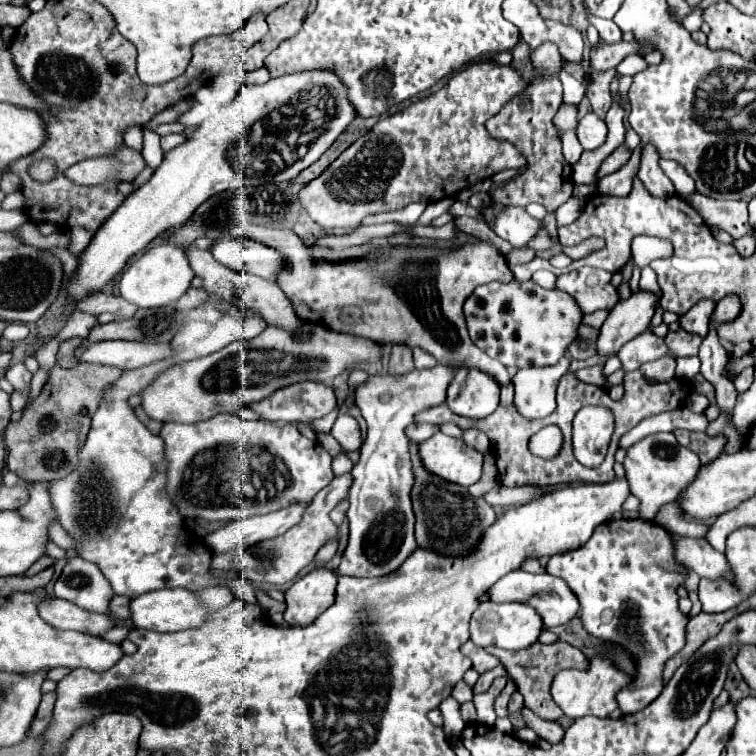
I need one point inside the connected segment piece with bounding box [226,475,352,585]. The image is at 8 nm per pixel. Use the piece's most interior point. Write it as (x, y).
(279, 560)

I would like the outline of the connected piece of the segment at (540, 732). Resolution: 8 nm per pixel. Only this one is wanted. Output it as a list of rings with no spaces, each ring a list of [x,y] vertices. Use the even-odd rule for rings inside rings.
[[[524,707],[524,709],[520,711],[520,715],[522,715],[522,719],[526,721],[526,727],[534,729],[538,737],[548,739],[550,743],[558,743],[558,741],[564,737],[564,729],[560,727],[560,723],[542,719],[542,717],[538,717],[536,713],[530,713],[528,707]]]

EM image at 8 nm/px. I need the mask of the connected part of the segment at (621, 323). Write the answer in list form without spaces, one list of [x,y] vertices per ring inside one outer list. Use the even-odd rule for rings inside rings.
[[[648,291],[632,293],[630,299],[616,303],[608,319],[600,327],[596,353],[604,357],[612,357],[620,351],[624,343],[628,343],[644,329],[648,329],[656,303],[658,303],[658,297]]]

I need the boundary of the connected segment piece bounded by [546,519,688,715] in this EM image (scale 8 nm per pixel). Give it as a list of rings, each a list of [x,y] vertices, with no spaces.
[[[612,519],[612,521],[606,521],[606,523],[598,525],[598,527],[596,527],[596,533],[592,533],[592,537],[588,539],[586,545],[582,545],[580,549],[574,549],[572,553],[558,553],[556,557],[550,557],[550,561],[548,561],[548,565],[546,565],[546,571],[548,571],[550,575],[564,577],[564,581],[568,583],[568,587],[576,593],[576,597],[578,597],[578,601],[580,601],[580,607],[582,607],[580,617],[582,617],[584,627],[588,629],[588,633],[594,635],[594,637],[598,637],[598,639],[606,639],[606,641],[620,643],[628,653],[632,653],[632,655],[636,657],[636,661],[638,661],[636,681],[634,681],[632,685],[624,687],[624,689],[616,695],[618,703],[622,703],[622,713],[624,713],[624,715],[636,713],[636,711],[644,709],[646,705],[650,705],[650,703],[662,693],[662,669],[664,669],[664,663],[666,663],[666,659],[670,659],[672,655],[676,655],[676,653],[684,647],[684,627],[686,627],[686,623],[688,623],[688,615],[684,615],[684,613],[678,609],[678,595],[676,595],[676,589],[684,583],[684,577],[678,575],[678,573],[682,571],[680,565],[678,565],[678,569],[674,571],[674,563],[676,563],[676,561],[674,561],[674,549],[672,549],[670,537],[668,537],[668,533],[666,533],[660,525],[656,525],[654,521],[644,521],[644,523],[642,523],[640,519]]]

